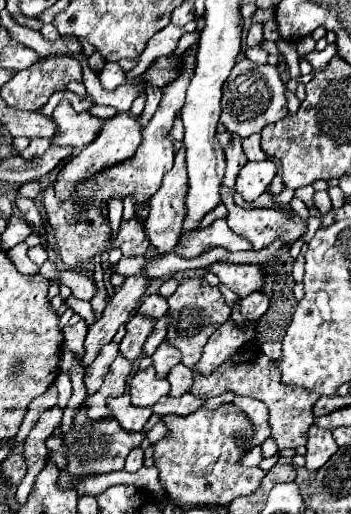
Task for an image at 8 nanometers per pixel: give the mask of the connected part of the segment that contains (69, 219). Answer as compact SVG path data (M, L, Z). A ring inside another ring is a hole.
M188 59L188 63L184 63L184 67L188 67L188 71L184 71L182 79L170 83L164 89L164 97L158 105L158 111L154 113L150 123L144 127L142 143L132 159L126 159L122 163L108 167L108 171L100 171L100 175L94 175L92 179L88 179L88 183L82 183L82 187L76 189L76 199L60 201L60 199L56 199L52 187L48 187L44 191L42 201L46 205L46 221L54 227L54 237L60 247L60 259L64 263L64 269L80 269L96 253L104 253L106 249L112 249L112 247L122 249L124 255L144 255L146 249L150 247L150 241L142 229L142 223L138 223L136 219L122 221L118 237L114 241L110 241L108 219L102 217L100 203L108 201L114 195L118 195L118 197L132 195L134 203L144 203L160 189L164 173L172 169L174 147L172 147L170 127L172 127L174 117L180 113L180 107L184 105L188 79L192 77L192 69L194 69L194 59Z

